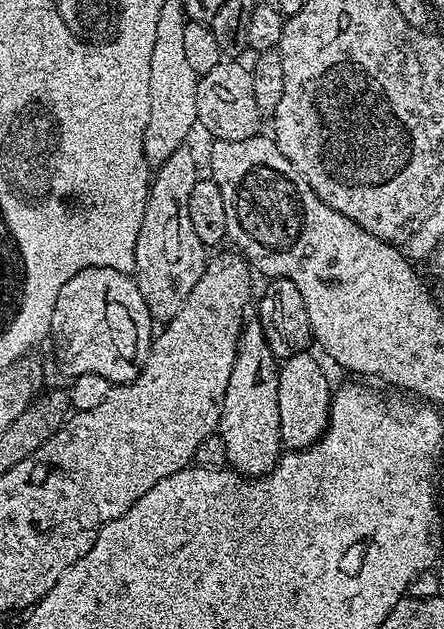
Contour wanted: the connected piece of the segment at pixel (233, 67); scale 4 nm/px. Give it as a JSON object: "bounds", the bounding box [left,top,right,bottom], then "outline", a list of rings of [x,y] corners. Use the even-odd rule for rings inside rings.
{"bounds":[196,59,262,141],"outline":[[[222,59],[218,67],[206,71],[196,83],[196,115],[217,141],[241,141],[261,132],[262,118],[254,99],[254,83],[249,66],[236,59]]]}

